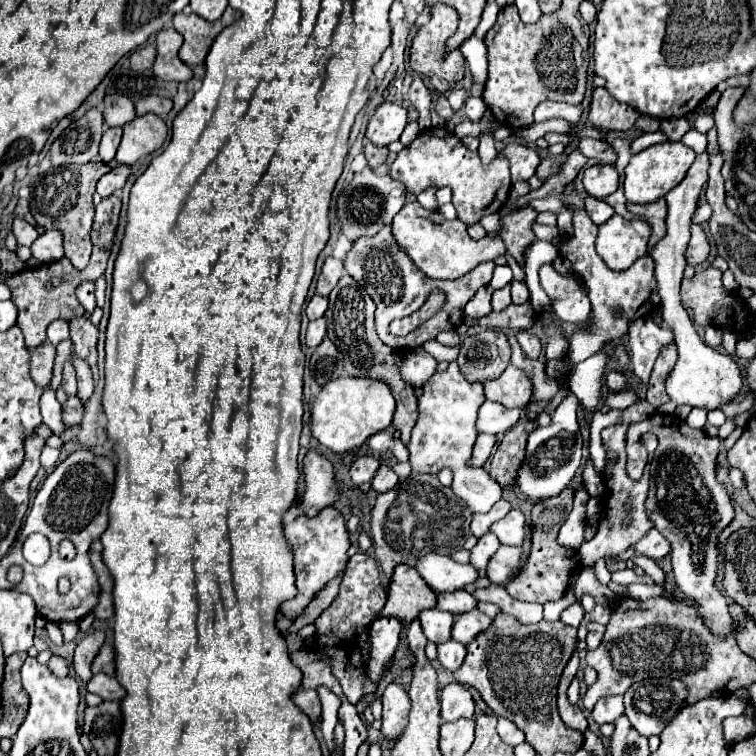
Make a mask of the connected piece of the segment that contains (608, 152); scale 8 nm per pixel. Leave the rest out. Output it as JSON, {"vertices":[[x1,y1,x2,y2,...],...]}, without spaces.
{"vertices":[[580,138,576,146,584,156,588,158,598,158,600,162,614,164,616,162,616,152,602,140,590,140,590,138]]}

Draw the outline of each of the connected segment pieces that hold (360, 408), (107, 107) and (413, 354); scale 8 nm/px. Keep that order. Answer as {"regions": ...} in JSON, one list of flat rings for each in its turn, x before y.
{"regions":[[[340,376,330,380,314,400,312,436,328,450,342,454,360,448,372,434,386,430,392,424,396,402,384,382,372,378]],[[106,96,104,98,104,120,108,126,124,126,136,118,134,102,128,96]],[[424,348,406,350,404,356,402,356,402,350,396,350,394,356,396,356,396,366,402,374,402,380,412,388,422,388,436,374,438,360,430,356]]]}

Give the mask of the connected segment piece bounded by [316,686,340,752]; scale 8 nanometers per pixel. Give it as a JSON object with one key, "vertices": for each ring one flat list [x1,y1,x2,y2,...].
{"vertices":[[318,686,316,692,318,692,320,704,322,704,322,734,324,734,324,740,326,740,328,748,330,748,330,752,332,752,334,750,332,734,334,734,334,726,338,722,340,698,332,690,328,690,326,686]]}

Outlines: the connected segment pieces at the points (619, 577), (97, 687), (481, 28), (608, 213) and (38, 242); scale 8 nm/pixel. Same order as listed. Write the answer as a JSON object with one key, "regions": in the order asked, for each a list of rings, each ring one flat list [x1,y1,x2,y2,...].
{"regions":[[[626,568,612,573,612,580,618,584,629,585,631,583,652,584,654,580,650,580,650,576,644,575,639,577,632,569]],[[102,672,94,674,92,680,86,682,86,690,92,694,98,694,104,700,120,700,126,694,126,690,118,684,118,680,114,676,108,676]],[[488,2,488,8,484,10,484,14,482,14,482,20,480,20,480,24,478,24,478,28,476,28,476,36,480,38,480,40,484,40,484,36,486,36,486,32,494,26,494,22,496,22,496,14,498,14,498,6,494,4,494,2]],[[586,196,586,212,592,218,592,222,598,226,614,216,614,208,608,202,592,198,592,196]],[[48,230,40,234,30,248,32,248,32,256,42,262,54,262,64,256,62,234,58,230]]]}

